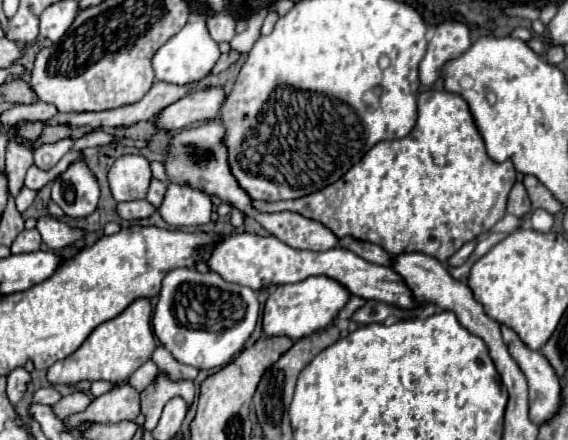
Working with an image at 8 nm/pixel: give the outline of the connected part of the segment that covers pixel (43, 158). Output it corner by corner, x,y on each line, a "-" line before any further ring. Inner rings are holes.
63,139
63,141
57,141
53,145
41,145
39,151
35,153
35,165
43,171
49,171
53,165
59,163
59,159
75,145
75,141
71,139

